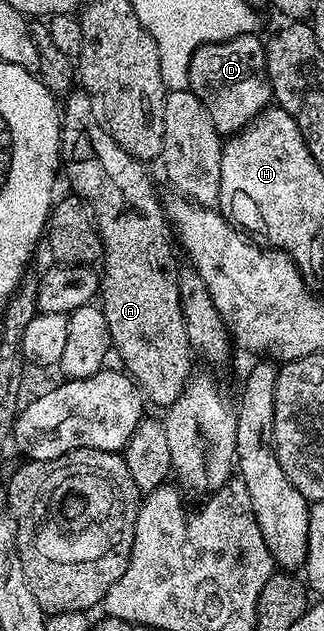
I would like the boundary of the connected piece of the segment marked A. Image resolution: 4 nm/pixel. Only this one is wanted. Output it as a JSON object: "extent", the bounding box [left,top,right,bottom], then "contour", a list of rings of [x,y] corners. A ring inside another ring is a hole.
{"extent":[60,89,194,409],"contour":[[[82,89],[73,90],[62,103],[60,161],[63,174],[68,174],[68,183],[72,186],[69,188],[92,208],[96,228],[104,246],[104,271],[102,270],[100,280],[98,303],[106,317],[115,354],[120,354],[120,359],[124,362],[123,370],[136,380],[145,400],[149,404],[157,403],[161,409],[167,409],[178,401],[194,374],[194,352],[187,339],[186,321],[183,319],[180,304],[178,264],[176,265],[176,259],[172,256],[174,237],[170,232],[162,199],[160,203],[156,196],[156,187],[148,176],[149,168],[130,153],[126,153],[126,149],[122,149],[122,145],[118,145],[118,141],[110,137],[96,113],[92,99]]]}

